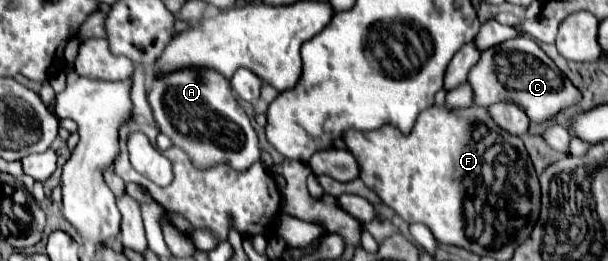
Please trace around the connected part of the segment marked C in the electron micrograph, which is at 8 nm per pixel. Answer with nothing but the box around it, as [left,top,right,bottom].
[468,37,580,123]

